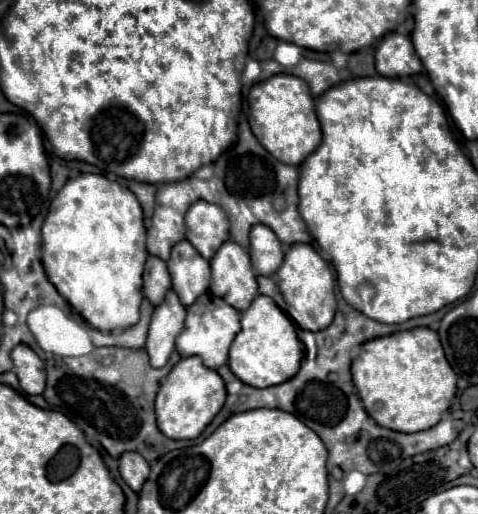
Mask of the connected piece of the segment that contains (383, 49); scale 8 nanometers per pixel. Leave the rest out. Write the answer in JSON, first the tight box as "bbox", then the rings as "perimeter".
{"bbox":[376,33,422,77],"perimeter":[[[388,33],[376,47],[376,71],[384,77],[410,77],[422,71],[422,63],[410,37]]]}

